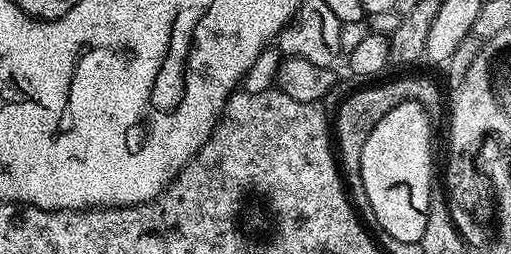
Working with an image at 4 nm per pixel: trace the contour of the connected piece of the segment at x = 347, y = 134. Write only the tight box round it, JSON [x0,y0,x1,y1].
[333,77,445,180]

